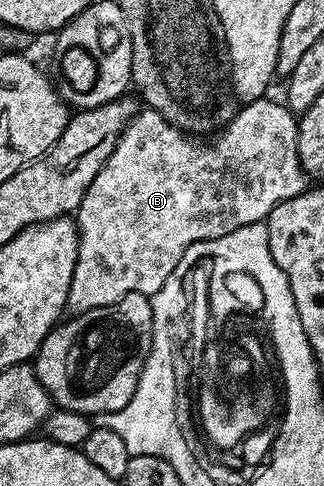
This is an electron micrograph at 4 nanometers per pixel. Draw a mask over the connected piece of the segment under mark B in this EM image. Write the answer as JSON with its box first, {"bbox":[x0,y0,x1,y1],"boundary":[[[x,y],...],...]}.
{"bbox":[67,99,306,314],"boundary":[[[272,99],[247,101],[237,111],[236,117],[228,123],[227,128],[215,137],[216,145],[204,144],[208,142],[197,142],[195,139],[186,138],[185,133],[175,128],[170,122],[166,122],[166,118],[162,118],[162,114],[158,114],[152,108],[145,107],[143,110],[137,111],[136,115],[132,117],[132,121],[124,127],[123,134],[118,138],[118,146],[114,146],[114,150],[110,154],[110,158],[106,158],[102,170],[98,170],[94,182],[90,182],[79,208],[74,213],[76,228],[80,232],[80,245],[78,246],[78,262],[74,266],[74,278],[70,282],[67,306],[69,313],[79,314],[89,312],[92,308],[110,306],[114,302],[126,298],[126,294],[135,292],[151,298],[164,285],[166,278],[170,278],[170,274],[178,266],[178,262],[183,258],[187,248],[200,244],[204,240],[221,240],[223,236],[242,226],[267,221],[270,210],[274,210],[274,206],[278,202],[286,202],[286,198],[294,198],[304,191],[306,173],[298,158],[297,117],[287,103],[280,101],[279,104],[278,101]]]}

